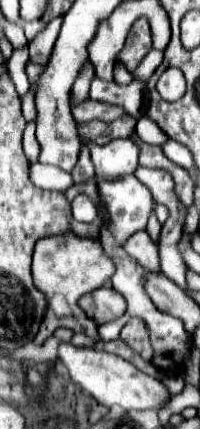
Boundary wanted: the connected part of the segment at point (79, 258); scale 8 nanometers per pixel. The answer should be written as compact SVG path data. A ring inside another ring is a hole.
M73 232L41 238L35 244L35 254L33 254L33 282L47 298L47 312L35 336L35 344L43 344L55 332L55 328L65 326L71 328L73 332L87 334L95 342L95 348L101 350L103 342L97 334L97 324L89 320L81 310L77 310L77 300L83 294L101 288L107 282L107 278L113 274L113 270L115 266L111 258L105 256L97 240L79 238Z

